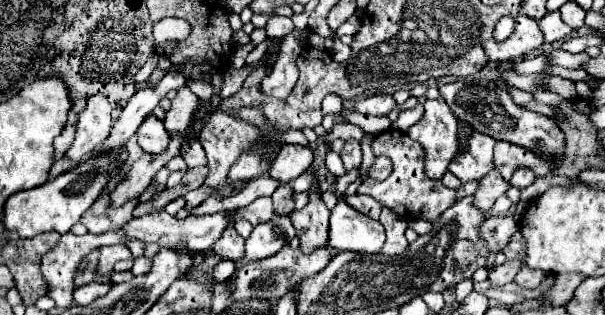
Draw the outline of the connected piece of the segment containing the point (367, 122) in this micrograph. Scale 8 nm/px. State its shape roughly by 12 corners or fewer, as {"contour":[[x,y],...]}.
{"contour":[[352,111],[346,121],[370,135],[390,129],[390,119]]}

